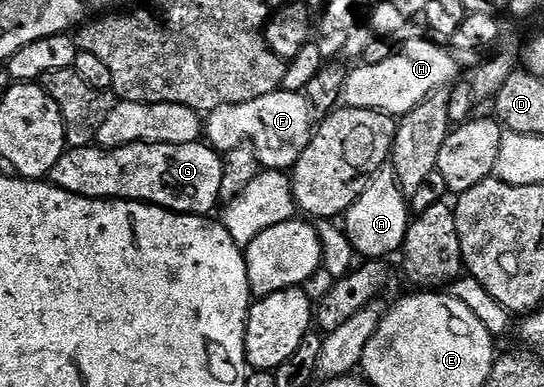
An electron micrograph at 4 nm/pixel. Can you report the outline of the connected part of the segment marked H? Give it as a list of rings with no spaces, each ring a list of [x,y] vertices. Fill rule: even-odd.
[[[422,37],[404,42],[389,57],[381,60],[381,64],[356,65],[356,70],[352,69],[344,82],[342,105],[353,110],[376,110],[381,114],[402,116],[408,114],[413,108],[417,108],[417,104],[421,104],[421,100],[425,100],[431,94],[436,94],[439,90],[450,87],[460,77],[458,75],[458,60],[460,61],[460,59],[446,45],[435,40],[427,41],[426,37]]]

